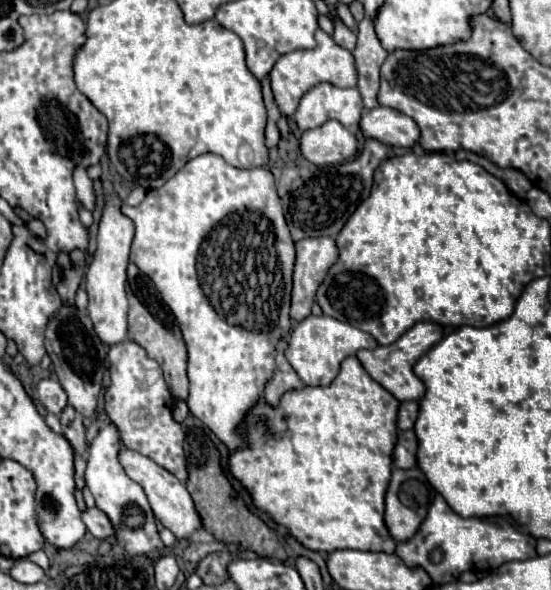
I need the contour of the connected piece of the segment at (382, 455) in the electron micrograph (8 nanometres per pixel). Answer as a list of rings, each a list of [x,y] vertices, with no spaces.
[[[347,357],[341,363],[339,375],[333,379],[331,385],[327,387],[303,387],[303,389],[291,389],[287,393],[283,393],[281,401],[277,407],[269,405],[265,399],[259,399],[245,415],[245,419],[239,423],[239,433],[243,435],[245,445],[237,447],[231,455],[229,455],[229,471],[233,473],[233,477],[249,491],[253,505],[265,513],[271,521],[275,521],[277,525],[283,525],[303,547],[311,549],[311,551],[319,551],[319,553],[331,553],[337,549],[359,549],[359,551],[381,551],[381,553],[395,553],[395,541],[391,539],[385,523],[383,523],[383,509],[385,509],[385,491],[387,491],[387,483],[391,477],[391,451],[393,445],[397,441],[397,407],[399,401],[385,391],[379,383],[375,383],[365,369],[361,367],[357,357]]]

